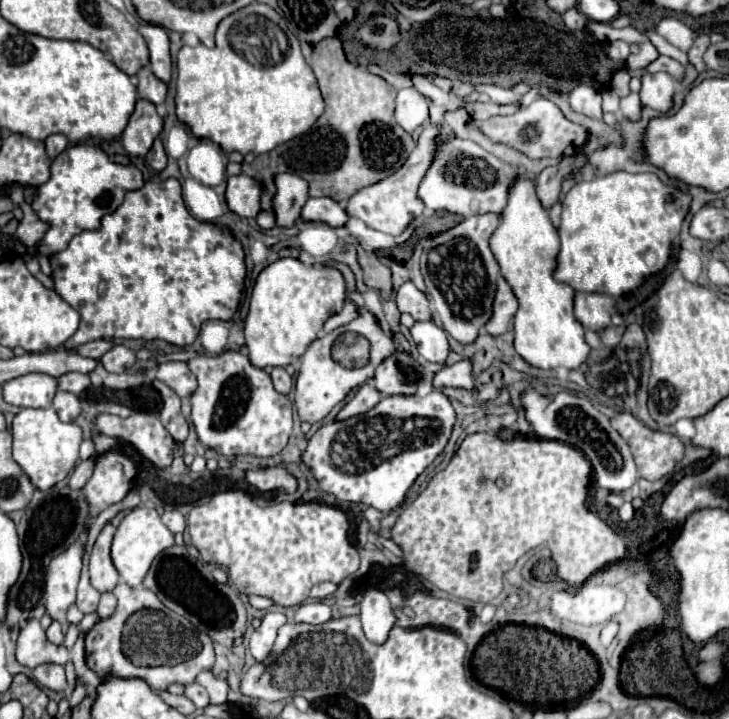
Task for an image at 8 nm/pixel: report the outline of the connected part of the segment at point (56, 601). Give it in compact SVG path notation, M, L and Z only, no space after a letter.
M86 533L76 541L76 545L56 555L46 571L46 589L44 589L46 611L52 619L58 619L64 629L68 629L66 609L76 601L84 543L86 543Z

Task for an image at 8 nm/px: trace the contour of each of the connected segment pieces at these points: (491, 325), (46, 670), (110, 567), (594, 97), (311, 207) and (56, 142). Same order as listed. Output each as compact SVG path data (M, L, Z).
M500 277L496 297L494 297L494 305L492 305L492 317L490 317L488 325L484 325L486 333L492 335L492 337L504 335L512 325L512 317L514 317L516 309L518 309L516 297L514 297L512 289L508 287L508 283Z
M40 665L34 671L34 679L38 685L48 687L52 691L64 691L66 689L66 675L64 675L64 667L62 665Z
M108 523L102 533L98 535L92 555L90 555L90 583L96 591L106 593L112 591L118 583L118 571L110 559L110 545L112 545L112 537L114 537L114 525Z
M578 85L570 97L570 107L578 113L584 113L592 119L602 119L602 95L590 85Z
M310 197L300 213L300 221L322 221L328 223L330 227L342 227L346 219L348 219L346 211L330 197L320 197L320 199Z
M56 133L56 135L50 135L46 141L46 151L48 151L48 155L50 155L50 159L54 159L54 157L58 157L66 147L68 147L68 137L64 137L62 133Z

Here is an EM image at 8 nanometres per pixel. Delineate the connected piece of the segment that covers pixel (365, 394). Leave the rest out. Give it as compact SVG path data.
M364 383L358 393L340 409L340 413L336 415L336 419L350 419L354 415L360 415L360 413L366 413L368 409L372 409L378 401L382 399L382 395L374 389L374 385L370 383Z

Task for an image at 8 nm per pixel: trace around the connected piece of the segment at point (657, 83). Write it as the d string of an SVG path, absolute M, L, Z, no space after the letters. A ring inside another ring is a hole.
M646 73L642 77L640 99L644 107L666 113L672 107L674 79L668 73Z

